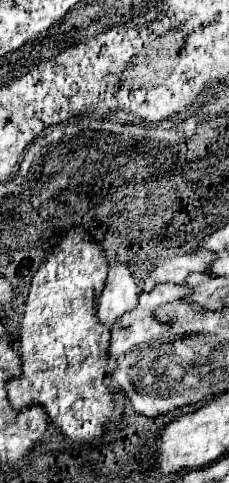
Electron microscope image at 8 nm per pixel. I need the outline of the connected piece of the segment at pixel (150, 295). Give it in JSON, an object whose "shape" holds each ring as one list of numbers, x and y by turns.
{"shape":[[161,284,157,286,155,290,151,292,145,292,139,296,139,306,125,314,121,320,119,320,119,326,113,332,113,340,111,340,111,346,109,346,109,352,111,352,111,358,117,358,119,354,135,348,135,346,141,346,141,344,151,344,153,340,157,340,163,332,167,332,169,328,169,322,163,322,159,316,157,316,157,310,173,300,179,300,179,298,189,298,193,294,193,290,189,286,179,286,179,284]]}

